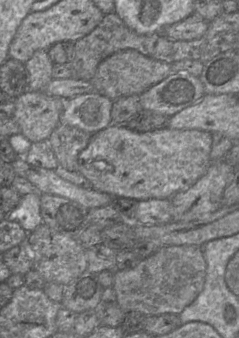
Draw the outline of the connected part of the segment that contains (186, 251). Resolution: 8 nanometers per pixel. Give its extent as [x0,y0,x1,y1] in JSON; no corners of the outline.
[112,246,206,317]

